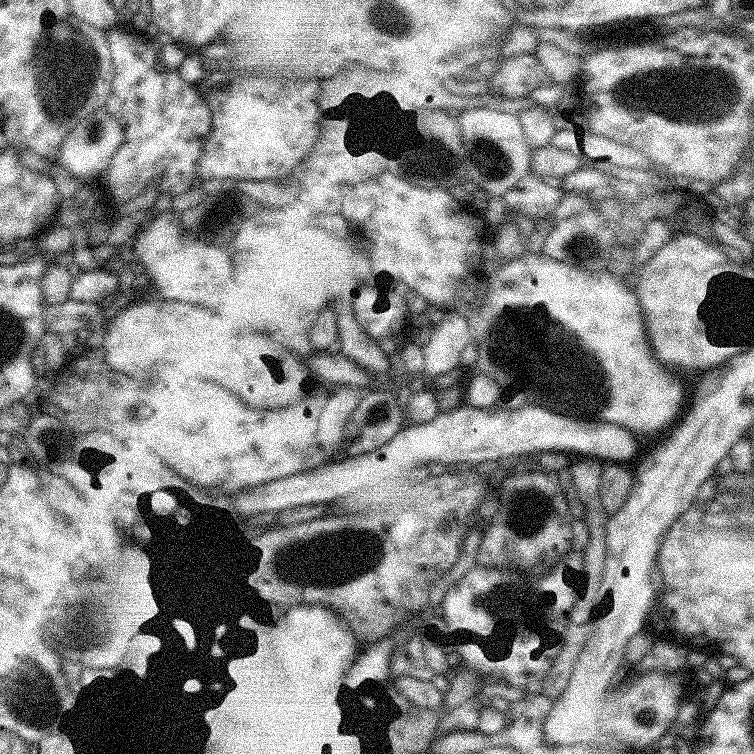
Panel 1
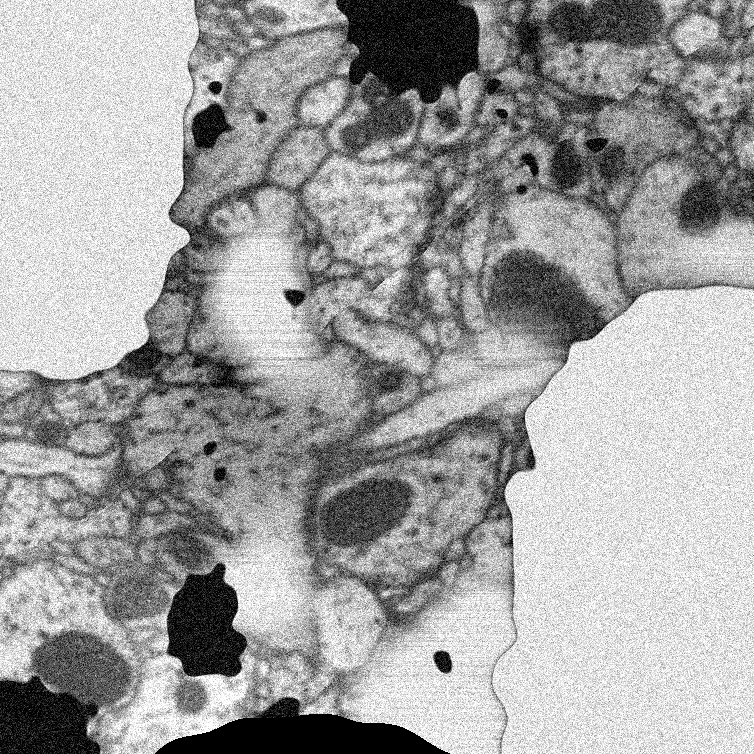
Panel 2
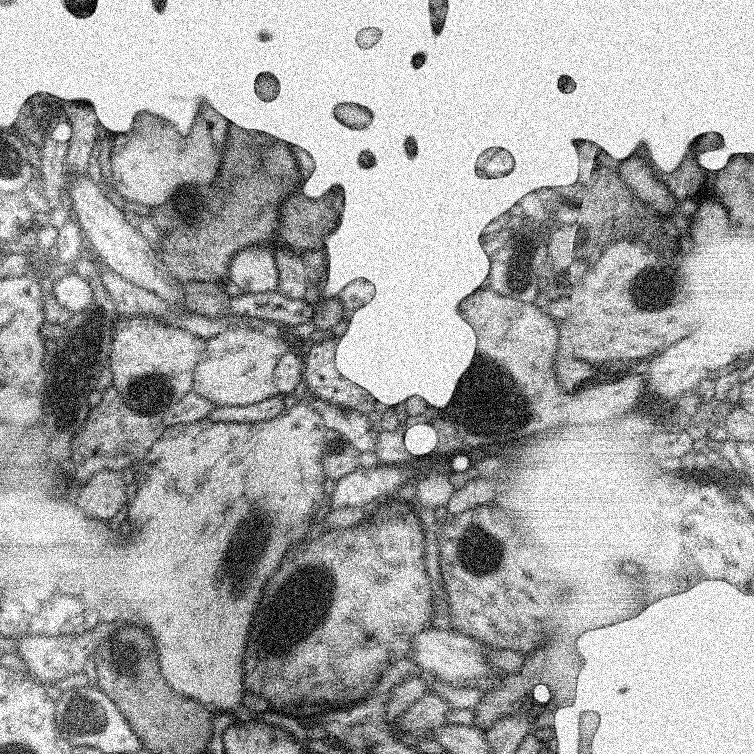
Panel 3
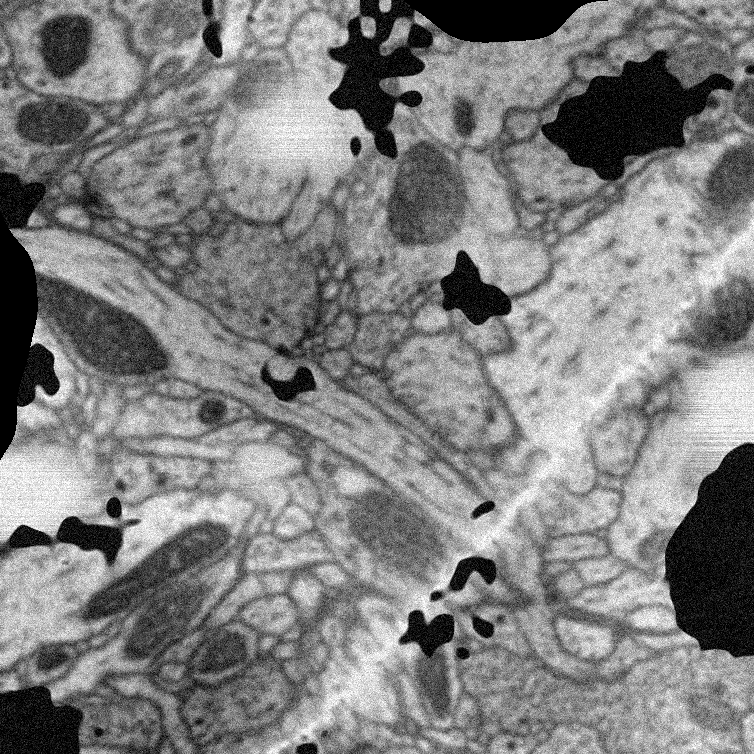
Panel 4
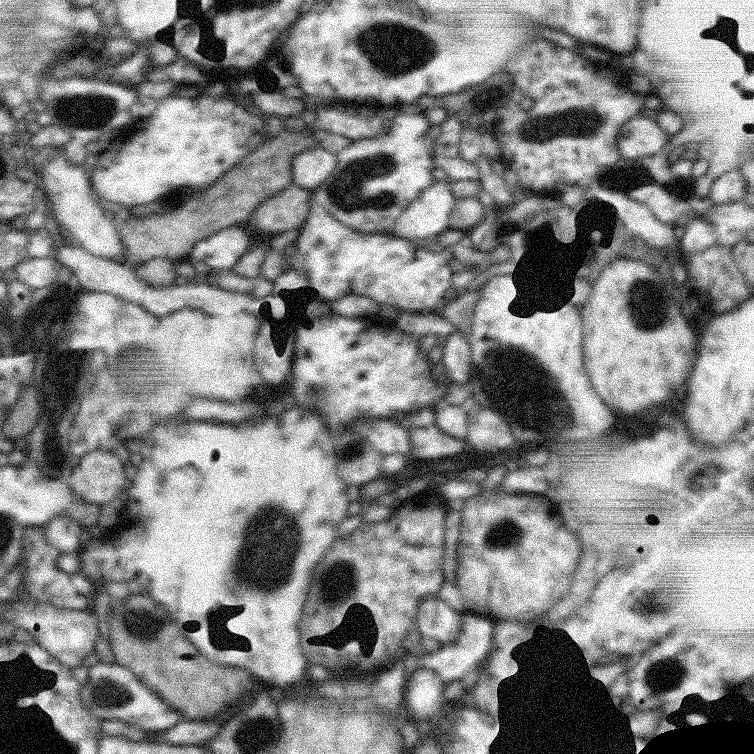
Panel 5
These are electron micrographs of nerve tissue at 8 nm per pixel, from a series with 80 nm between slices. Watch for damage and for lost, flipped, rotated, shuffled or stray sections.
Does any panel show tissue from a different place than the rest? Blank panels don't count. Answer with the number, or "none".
4

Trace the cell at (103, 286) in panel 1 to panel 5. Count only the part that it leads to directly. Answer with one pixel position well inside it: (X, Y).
(36, 272)

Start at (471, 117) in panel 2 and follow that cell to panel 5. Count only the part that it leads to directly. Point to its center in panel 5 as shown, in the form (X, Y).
(429, 216)

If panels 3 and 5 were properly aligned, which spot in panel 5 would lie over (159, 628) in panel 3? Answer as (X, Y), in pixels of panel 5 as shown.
(186, 605)

